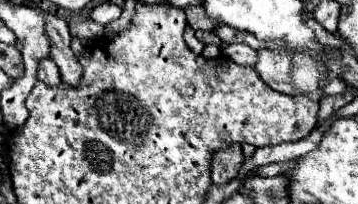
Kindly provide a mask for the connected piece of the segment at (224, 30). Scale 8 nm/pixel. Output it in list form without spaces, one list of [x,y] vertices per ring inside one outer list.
[[[217,26],[213,30],[223,42],[243,42],[243,44],[249,44],[251,48],[267,48],[263,42],[257,42],[257,38],[253,38],[253,34],[245,34],[245,32],[239,32],[239,30],[233,30],[231,26]]]

